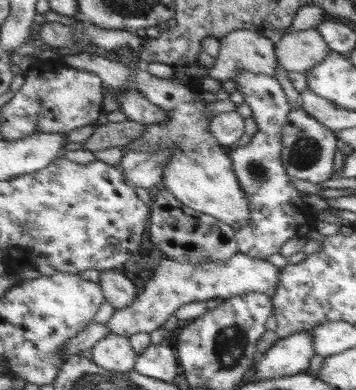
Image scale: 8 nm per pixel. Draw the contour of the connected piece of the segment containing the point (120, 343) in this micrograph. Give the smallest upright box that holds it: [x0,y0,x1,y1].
[92,332,138,372]

